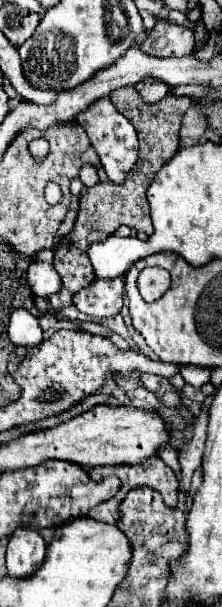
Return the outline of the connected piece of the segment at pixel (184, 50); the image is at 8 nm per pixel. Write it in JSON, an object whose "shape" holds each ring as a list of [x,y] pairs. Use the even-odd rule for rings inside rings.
{"shape":[[[156,23],[140,49],[154,57],[186,57],[194,49],[194,33],[188,27]]]}

